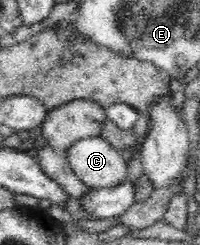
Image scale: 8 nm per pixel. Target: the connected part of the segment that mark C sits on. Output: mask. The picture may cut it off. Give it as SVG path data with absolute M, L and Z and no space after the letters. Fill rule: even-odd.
M91 136L73 142L67 159L74 173L91 187L109 187L124 182L128 162L111 142L102 136Z

